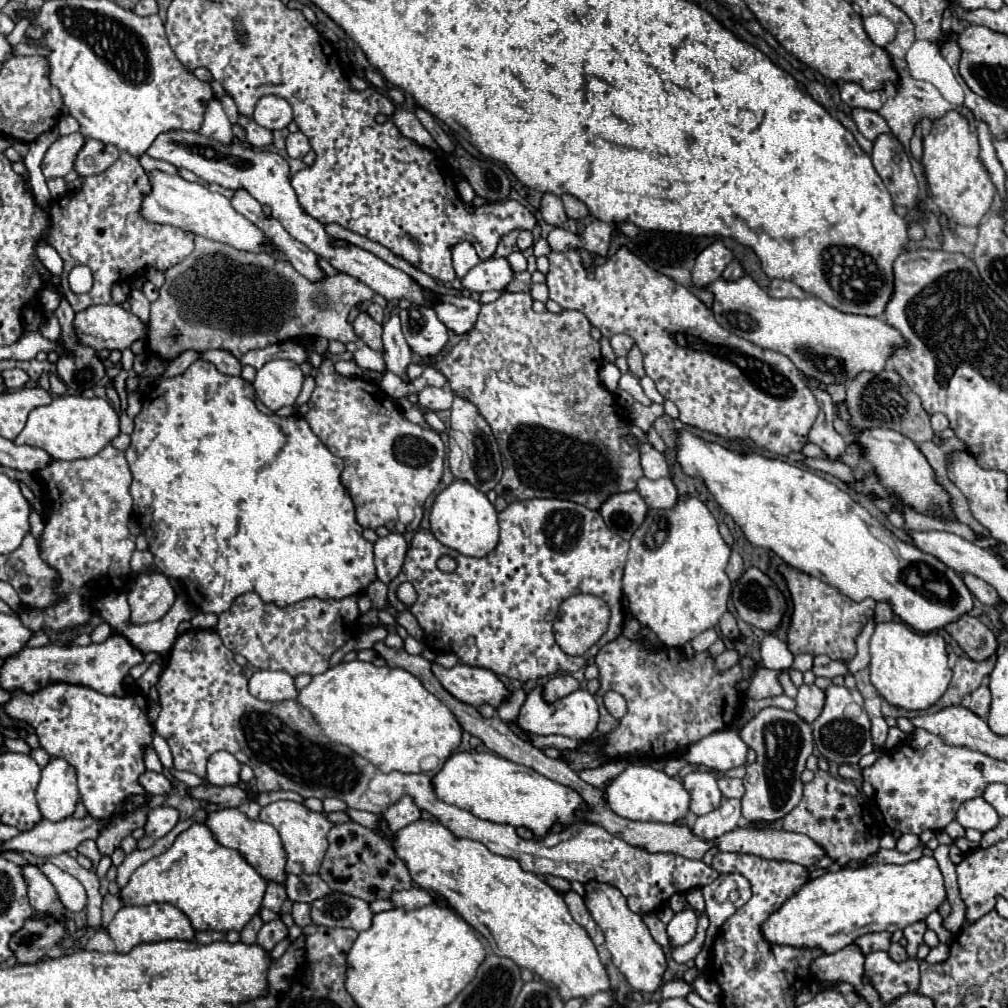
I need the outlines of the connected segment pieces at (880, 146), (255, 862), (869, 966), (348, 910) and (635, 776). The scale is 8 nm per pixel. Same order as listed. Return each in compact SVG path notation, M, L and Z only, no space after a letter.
M881 134L873 144L873 166L881 180L885 182L893 204L915 208L919 198L919 188L915 174L909 164L909 156L905 154L899 140L891 134Z
M219 808L215 812L209 812L205 824L213 832L219 844L239 850L263 878L285 882L285 850L281 846L281 838L277 830L271 824L265 824L261 820L251 820L239 808Z
M869 952L869 956L865 958L865 976L877 990L881 1002L887 1006L903 994L917 992L919 962L915 958L893 962L887 952Z
M333 892L331 896L315 900L311 906L313 924L353 928L357 932L371 926L373 912L369 904L361 898L353 898L343 892Z
M629 762L627 768L605 788L605 804L609 804L615 814L629 820L673 824L689 814L689 792L683 788L681 780L667 776L663 770L655 770L649 764Z

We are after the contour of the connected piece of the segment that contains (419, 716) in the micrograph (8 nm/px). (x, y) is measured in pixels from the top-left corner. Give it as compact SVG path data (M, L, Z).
M339 662L327 672L311 678L311 684L299 690L297 704L309 708L315 722L321 726L325 736L335 744L345 744L359 756L367 758L381 772L419 772L419 762L427 756L437 756L443 764L461 742L461 726L453 712L441 704L425 686L403 668L375 666L373 662Z

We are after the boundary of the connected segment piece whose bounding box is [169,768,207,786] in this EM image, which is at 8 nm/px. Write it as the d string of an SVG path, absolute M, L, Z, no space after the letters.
M171 768L169 772L171 772L171 776L173 776L175 780L179 780L179 782L183 782L183 784L187 784L187 786L199 786L199 784L207 784L203 778L195 776L195 774L191 774L191 772L179 772L179 770L175 770L175 768Z

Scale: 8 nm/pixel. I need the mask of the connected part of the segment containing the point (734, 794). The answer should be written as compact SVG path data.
M721 778L719 790L723 792L725 798L743 798L745 794L745 786L741 778Z

